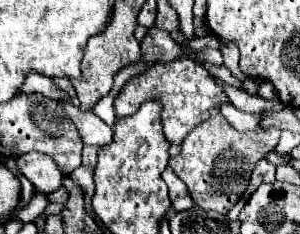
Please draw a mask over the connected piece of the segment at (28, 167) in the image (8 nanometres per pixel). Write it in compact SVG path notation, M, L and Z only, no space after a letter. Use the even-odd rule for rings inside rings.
M26 153L16 159L18 171L36 187L36 191L52 193L62 185L62 171L50 155L44 153Z

